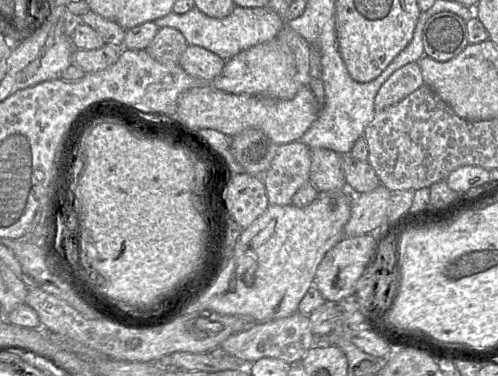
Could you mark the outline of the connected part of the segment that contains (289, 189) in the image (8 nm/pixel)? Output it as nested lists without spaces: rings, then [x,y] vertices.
[[[301,141],[278,146],[269,169],[263,174],[269,204],[289,205],[299,188],[309,181],[311,149]]]

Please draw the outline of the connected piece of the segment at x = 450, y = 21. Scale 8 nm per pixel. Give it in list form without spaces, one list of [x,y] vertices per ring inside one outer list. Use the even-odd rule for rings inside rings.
[[[440,12],[428,19],[423,30],[424,55],[447,62],[469,45],[466,22],[451,12]]]

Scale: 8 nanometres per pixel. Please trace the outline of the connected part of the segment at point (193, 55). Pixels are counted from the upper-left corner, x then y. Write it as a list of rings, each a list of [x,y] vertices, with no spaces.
[[[188,45],[178,65],[189,75],[212,81],[223,70],[226,61],[215,53],[196,45]]]

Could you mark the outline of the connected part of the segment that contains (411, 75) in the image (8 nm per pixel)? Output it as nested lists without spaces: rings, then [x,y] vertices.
[[[417,62],[409,63],[396,70],[382,84],[375,97],[375,113],[397,104],[423,85],[425,84],[421,68]]]

